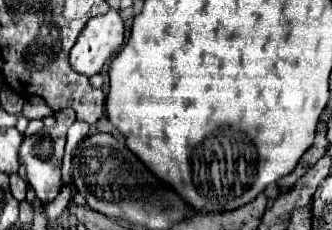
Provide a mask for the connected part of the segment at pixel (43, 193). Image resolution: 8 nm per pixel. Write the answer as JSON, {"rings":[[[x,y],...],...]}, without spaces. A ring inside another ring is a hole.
{"rings":[[[66,108],[66,110],[56,112],[56,120],[58,120],[58,124],[54,128],[44,128],[44,130],[40,130],[40,134],[26,136],[22,142],[22,148],[20,148],[20,158],[26,166],[28,182],[36,192],[36,200],[42,204],[50,204],[62,188],[60,168],[62,168],[62,156],[64,156],[64,144],[66,144],[66,130],[76,120],[74,110]]]}

